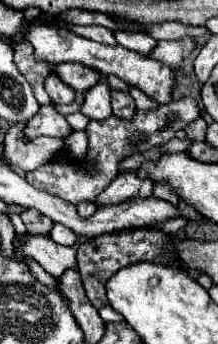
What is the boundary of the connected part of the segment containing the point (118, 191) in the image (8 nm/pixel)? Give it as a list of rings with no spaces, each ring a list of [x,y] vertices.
[[[126,172],[126,174],[118,174],[110,186],[96,198],[96,206],[114,206],[114,204],[120,204],[120,202],[126,202],[126,200],[132,200],[136,196],[140,198],[146,198],[146,196],[152,196],[152,186],[154,182],[146,182],[146,180],[140,180],[136,176],[136,172]]]

